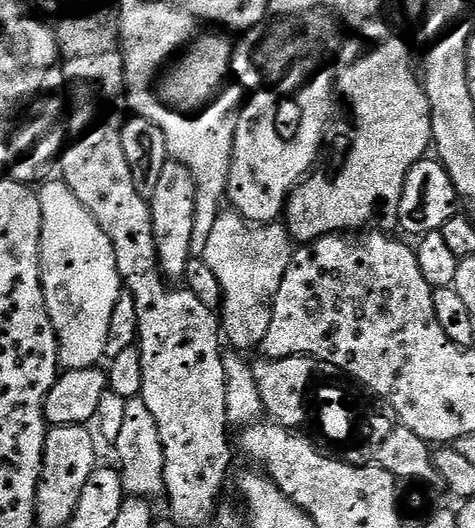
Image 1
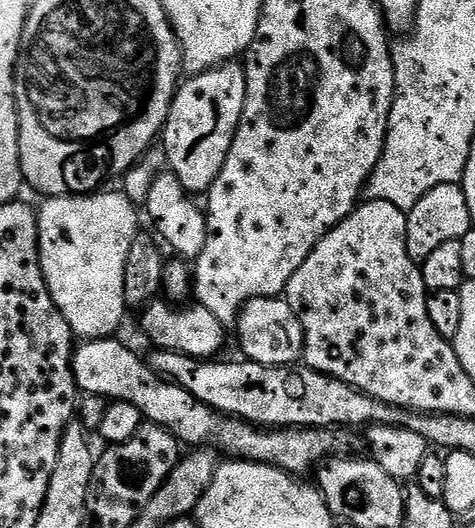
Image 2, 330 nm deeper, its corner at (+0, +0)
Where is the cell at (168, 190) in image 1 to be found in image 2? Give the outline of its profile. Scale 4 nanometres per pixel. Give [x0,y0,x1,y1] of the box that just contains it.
[162,62,246,194]

